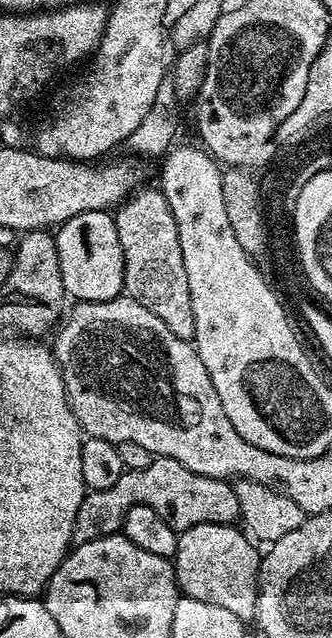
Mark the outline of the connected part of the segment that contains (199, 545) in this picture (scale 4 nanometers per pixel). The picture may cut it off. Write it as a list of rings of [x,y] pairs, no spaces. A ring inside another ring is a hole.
[[[230,523],[194,525],[176,537],[176,586],[184,595],[230,609],[234,617],[255,620],[259,599],[261,552],[239,526]]]

